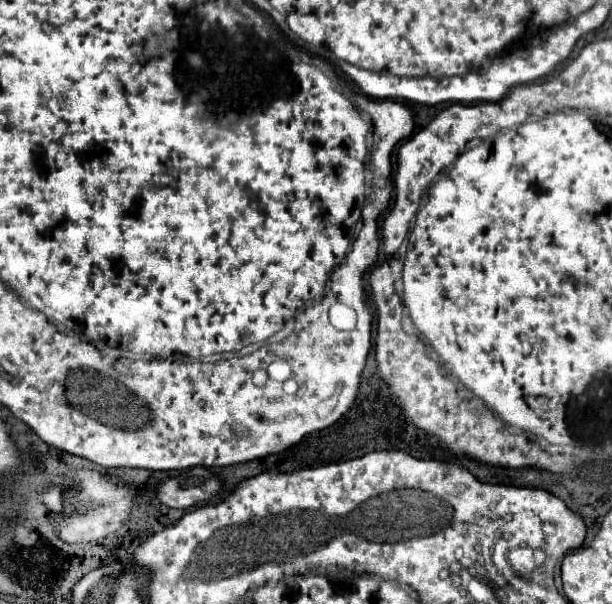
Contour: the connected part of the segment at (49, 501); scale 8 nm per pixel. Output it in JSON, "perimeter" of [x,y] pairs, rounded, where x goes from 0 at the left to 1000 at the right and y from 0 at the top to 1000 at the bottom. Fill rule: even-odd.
{"perimeter":[[[87,805],[80,815],[74,815],[70,821],[70,831],[80,838],[80,844],[87,848],[96,848],[100,844],[100,808],[96,805]]]}

